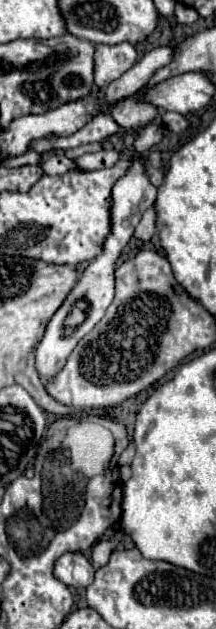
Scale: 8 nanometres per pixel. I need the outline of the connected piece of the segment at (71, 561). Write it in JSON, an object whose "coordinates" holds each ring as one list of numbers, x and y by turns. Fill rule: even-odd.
{"coordinates":[[64,553,54,565,54,577,68,587,88,587,94,581,94,569,82,553]]}

